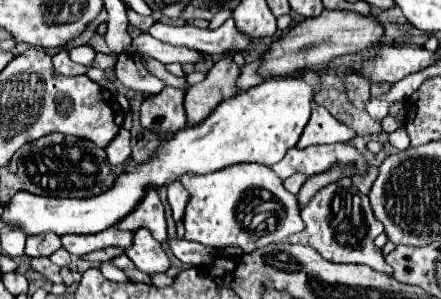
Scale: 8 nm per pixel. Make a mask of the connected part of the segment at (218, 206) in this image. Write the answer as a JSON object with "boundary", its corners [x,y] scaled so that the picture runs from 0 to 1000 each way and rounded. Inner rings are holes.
{"boundary":[[[533,552],[456,592],[415,592],[410,612],[433,645],[433,672],[415,719],[424,806],[447,806],[483,833],[542,826],[551,846],[574,846],[601,819],[637,813],[655,786],[692,766],[692,746],[678,726],[673,659],[642,625],[642,605],[619,579],[619,565],[601,565],[596,552]]]}

